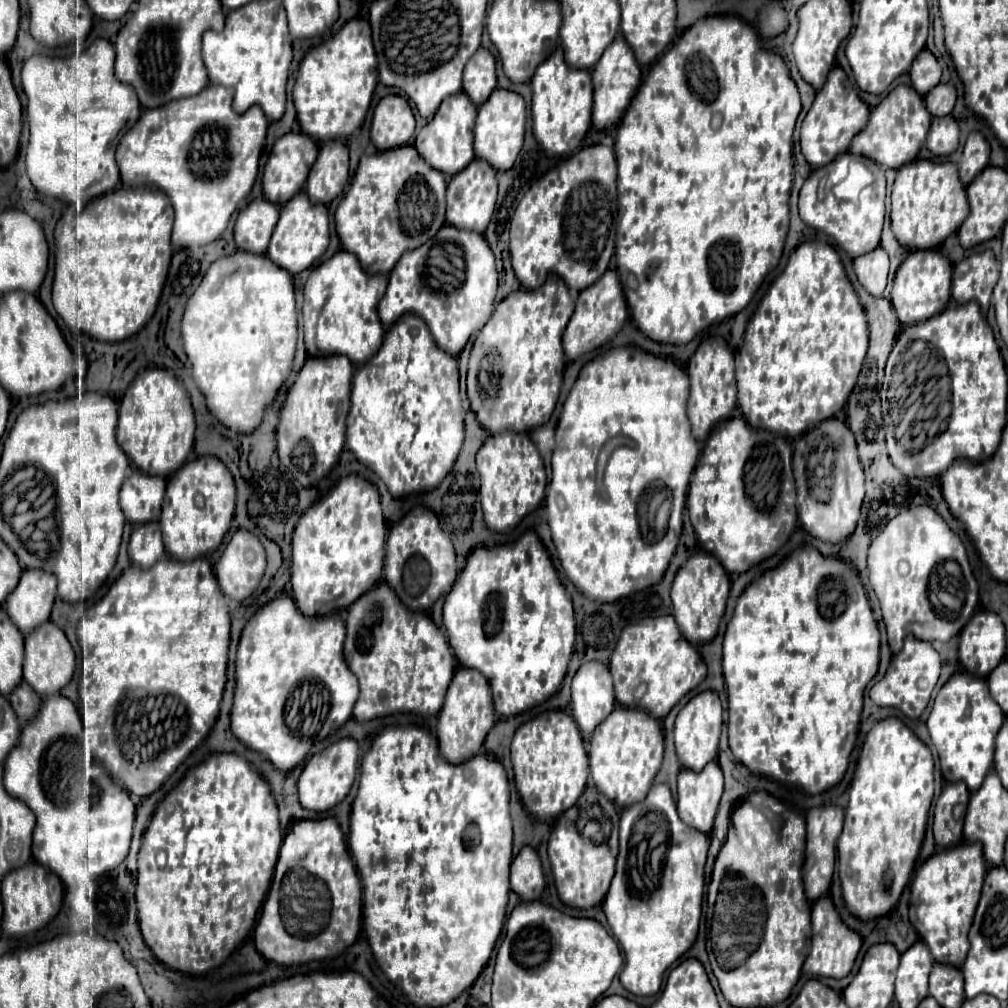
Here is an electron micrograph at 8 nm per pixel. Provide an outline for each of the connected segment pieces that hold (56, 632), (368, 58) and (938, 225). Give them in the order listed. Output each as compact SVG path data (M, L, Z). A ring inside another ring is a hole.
M48 620L48 624L44 624L44 628L36 628L36 632L32 632L32 636L24 638L24 680L44 698L50 694L60 692L62 686L66 686L74 674L74 666L76 666L76 656L74 650L66 638L66 634L52 622Z
M352 18L334 36L308 50L300 62L298 78L292 88L300 130L316 142L348 138L364 122L376 82L378 62L370 24L364 18Z
M914 160L912 164L904 164L900 172L896 174L894 186L892 186L892 230L898 238L898 242L910 250L926 250L940 246L968 216L968 198L966 188L958 176L958 168L954 162L932 162L932 160Z

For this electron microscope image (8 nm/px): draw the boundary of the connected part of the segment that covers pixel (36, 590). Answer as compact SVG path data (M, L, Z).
M28 568L22 572L18 586L8 594L4 608L20 632L28 634L50 618L56 598L56 576L44 570Z

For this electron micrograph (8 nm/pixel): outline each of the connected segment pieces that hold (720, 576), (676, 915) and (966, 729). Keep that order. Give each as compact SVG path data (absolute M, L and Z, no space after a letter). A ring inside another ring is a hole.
M696 552L686 560L680 572L676 572L676 578L672 582L672 614L682 630L682 636L688 642L698 644L716 636L720 618L726 610L728 592L730 576L728 572L724 572L724 566L708 552Z
M654 784L640 804L622 810L616 874L602 908L626 960L620 982L632 994L656 994L666 968L696 940L702 916L706 852L708 836L692 832L680 820L668 784Z
M956 672L938 692L932 712L926 720L930 738L940 756L940 768L946 782L962 780L970 790L980 788L984 776L992 768L994 738L1004 722L1004 712L992 696L988 696L986 680L980 680L968 672Z

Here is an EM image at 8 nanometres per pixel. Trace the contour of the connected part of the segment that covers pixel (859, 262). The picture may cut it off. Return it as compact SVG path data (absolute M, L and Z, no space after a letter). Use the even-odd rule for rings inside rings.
M878 246L872 252L866 252L864 256L854 258L854 270L856 270L858 282L872 296L882 296L886 288L886 278L888 278L888 252L882 246Z

